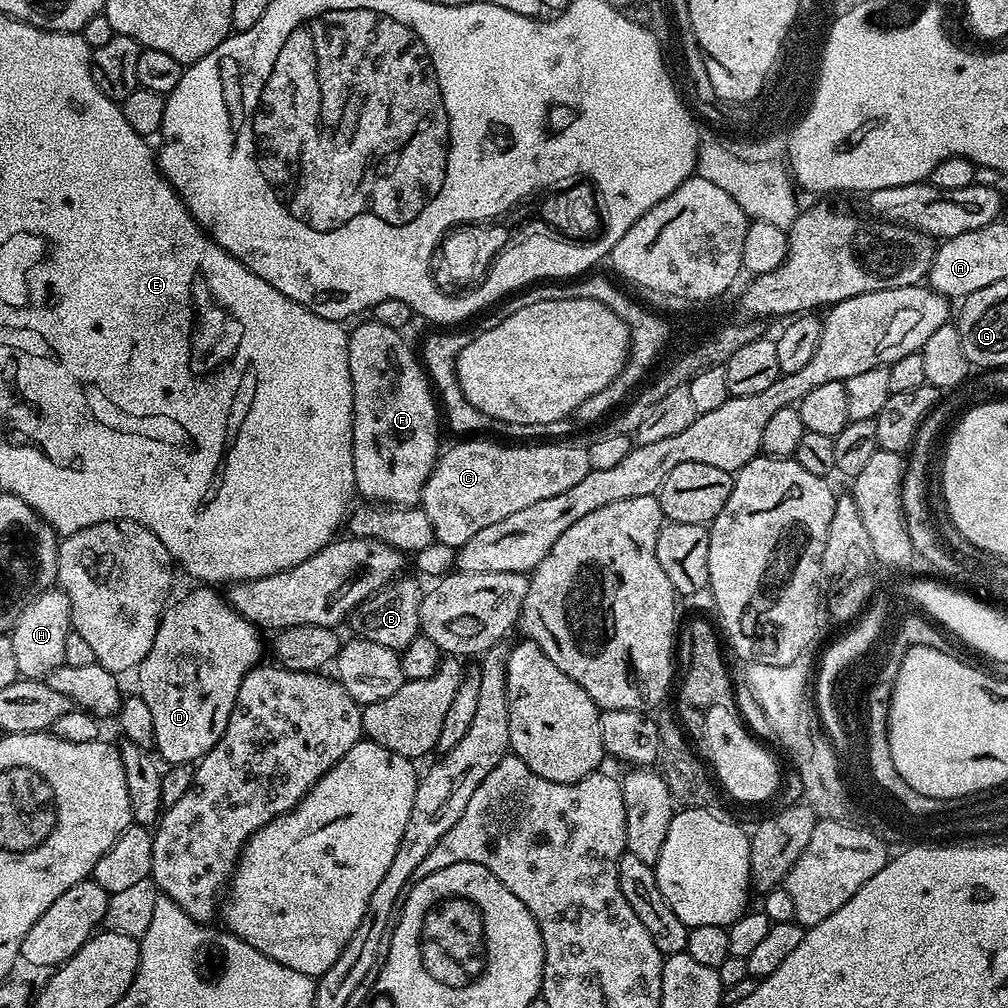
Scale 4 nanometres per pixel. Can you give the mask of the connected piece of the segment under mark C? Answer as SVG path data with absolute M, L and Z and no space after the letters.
M464 438L456 444L452 449L445 451L443 455L437 459L435 466L432 468L427 482L424 483L424 495L422 497L422 507L426 518L430 522L430 526L434 530L436 540L441 544L450 546L451 548L461 548L466 542L470 542L473 534L478 534L478 530L498 522L502 518L506 518L510 514L522 510L526 506L531 506L534 502L542 502L542 498L554 498L554 494L562 494L562 490L570 490L570 486L574 486L577 482L582 482L582 478L586 478L586 474L592 471L590 462L588 461L588 449L576 444L524 444L521 448L503 448L500 444L495 444L492 440L480 440L481 438Z

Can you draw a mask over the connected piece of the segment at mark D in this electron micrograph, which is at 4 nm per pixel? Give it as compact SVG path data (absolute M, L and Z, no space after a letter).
M196 586L177 604L175 601L160 617L154 646L150 646L150 654L146 654L138 669L138 695L150 706L150 718L154 718L154 752L168 766L198 762L219 742L230 722L242 678L261 663L261 633L256 625L238 615L227 599L216 592L219 591L212 586Z

